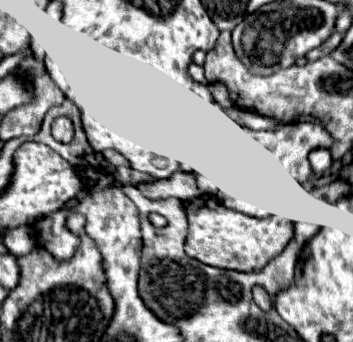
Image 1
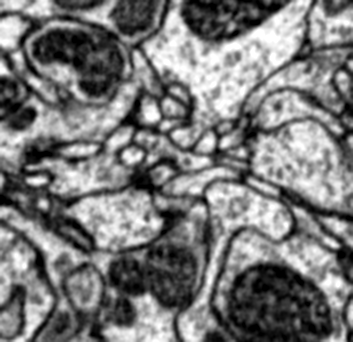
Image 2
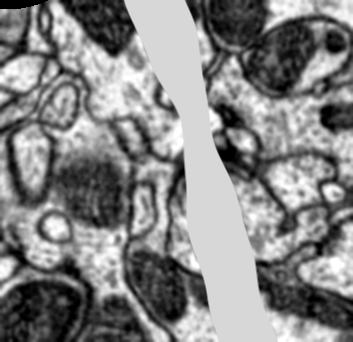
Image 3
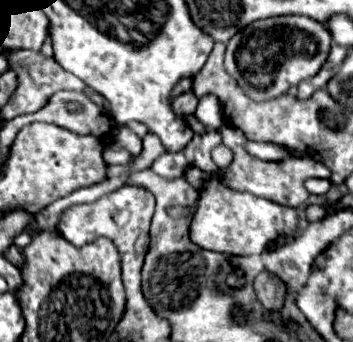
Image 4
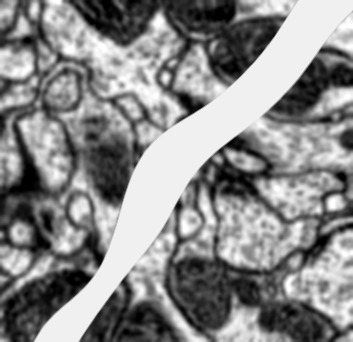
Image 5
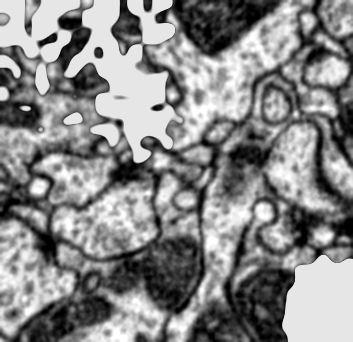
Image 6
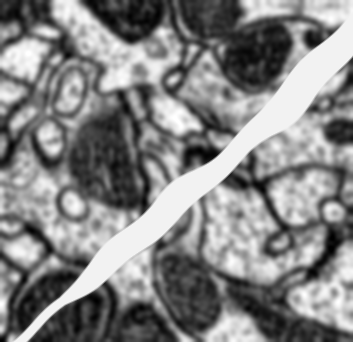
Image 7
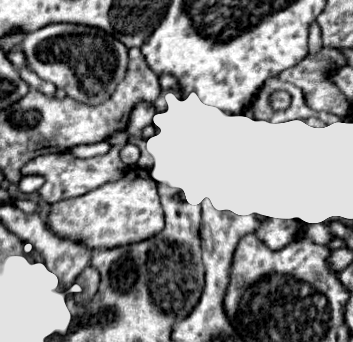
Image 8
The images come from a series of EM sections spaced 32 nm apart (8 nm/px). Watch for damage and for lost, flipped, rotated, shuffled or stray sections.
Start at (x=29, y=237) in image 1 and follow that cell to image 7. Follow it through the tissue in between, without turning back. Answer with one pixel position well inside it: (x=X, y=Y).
(x=7, y=226)

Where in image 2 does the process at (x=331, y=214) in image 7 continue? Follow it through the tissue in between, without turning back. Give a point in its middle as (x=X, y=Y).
(x=39, y=180)

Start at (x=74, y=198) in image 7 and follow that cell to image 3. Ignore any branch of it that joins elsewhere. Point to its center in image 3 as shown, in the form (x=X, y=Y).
(x=55, y=228)

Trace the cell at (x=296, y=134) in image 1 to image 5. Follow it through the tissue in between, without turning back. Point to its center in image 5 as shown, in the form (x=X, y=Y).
(x=299, y=196)

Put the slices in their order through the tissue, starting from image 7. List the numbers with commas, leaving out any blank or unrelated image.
7, 3, 5, 6, 1, 8, 4, 2

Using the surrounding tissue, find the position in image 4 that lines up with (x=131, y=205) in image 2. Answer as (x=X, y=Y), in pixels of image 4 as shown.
(x=220, y=207)

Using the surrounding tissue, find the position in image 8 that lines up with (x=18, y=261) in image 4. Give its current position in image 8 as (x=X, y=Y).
(x=341, y=261)

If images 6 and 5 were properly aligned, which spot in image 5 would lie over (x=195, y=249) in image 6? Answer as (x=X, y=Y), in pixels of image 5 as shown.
(x=178, y=269)

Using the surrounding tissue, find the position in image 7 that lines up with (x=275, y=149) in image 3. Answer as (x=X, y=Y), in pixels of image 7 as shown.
(x=274, y=164)

